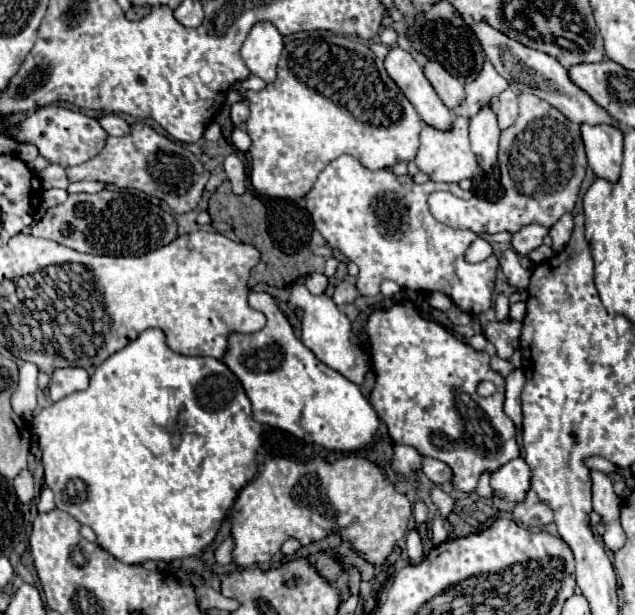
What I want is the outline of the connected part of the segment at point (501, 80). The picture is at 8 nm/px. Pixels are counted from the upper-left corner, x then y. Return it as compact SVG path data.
M485 61L479 77L473 83L465 85L467 99L461 107L455 109L455 113L471 119L473 115L477 115L477 111L481 111L481 107L489 105L501 91L509 89L509 85L511 83L505 77L501 77L489 61Z

